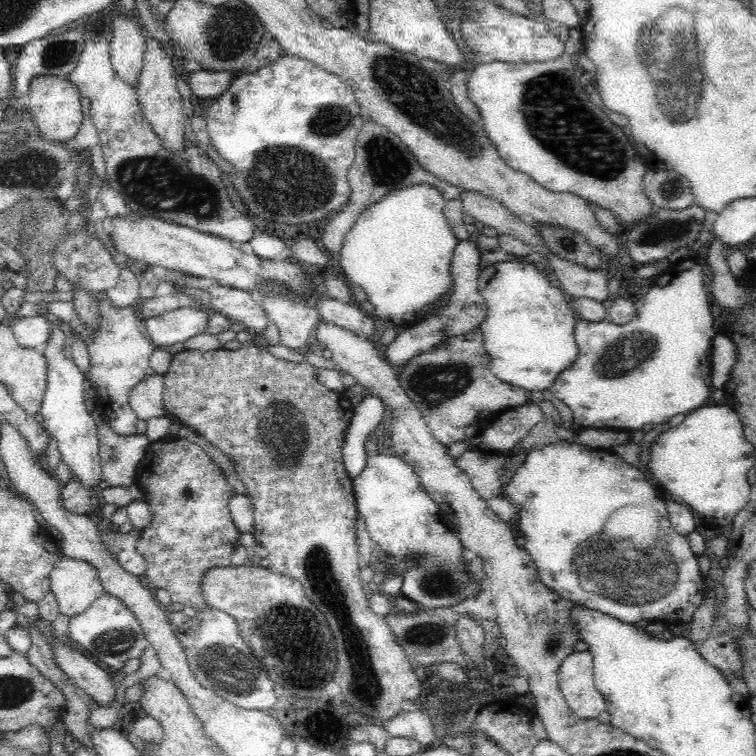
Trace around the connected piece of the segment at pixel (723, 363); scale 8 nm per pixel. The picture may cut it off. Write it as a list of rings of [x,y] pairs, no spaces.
[[[718,332],[712,340],[712,390],[722,388],[728,382],[735,366],[737,350],[734,343],[723,332]]]

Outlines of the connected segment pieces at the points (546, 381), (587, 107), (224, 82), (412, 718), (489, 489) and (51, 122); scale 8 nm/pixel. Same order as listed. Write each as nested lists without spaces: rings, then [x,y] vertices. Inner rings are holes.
[[[518,260],[489,264],[479,274],[479,291],[486,303],[485,317],[479,329],[482,331],[484,348],[489,356],[489,367],[496,379],[518,386],[528,392],[542,392],[549,389],[559,375],[576,362],[578,343],[574,338],[575,310],[569,297],[562,289],[533,264],[524,264]]]
[[[562,53],[554,60],[539,63],[494,61],[478,64],[466,83],[469,98],[479,107],[487,138],[510,168],[528,175],[550,192],[570,193],[612,211],[621,223],[639,225],[648,218],[655,219],[652,216],[655,207],[643,189],[643,176],[649,166],[639,157],[628,131],[616,128],[616,124],[612,124],[606,114],[592,104],[588,98],[589,89],[583,88],[579,81],[579,70],[573,56]]]
[[[206,69],[195,72],[185,73],[187,84],[189,84],[192,93],[199,98],[218,97],[229,88],[234,79],[234,74],[228,71],[214,72]]]
[[[412,707],[385,722],[383,728],[389,732],[391,737],[402,736],[410,740],[417,740],[423,747],[429,748],[437,743],[431,719],[426,712]]]
[[[468,450],[457,458],[456,465],[469,476],[474,490],[487,501],[492,497],[503,496],[500,472],[504,462],[504,456],[486,458]]]
[[[34,76],[28,84],[30,105],[28,110],[36,119],[36,126],[43,139],[52,142],[66,143],[76,137],[82,125],[84,115],[80,102],[80,93],[74,85],[60,76]]]

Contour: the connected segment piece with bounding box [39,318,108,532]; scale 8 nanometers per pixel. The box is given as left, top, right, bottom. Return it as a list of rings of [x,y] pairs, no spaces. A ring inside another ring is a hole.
[[[52,318],[52,332],[48,338],[47,346],[42,355],[48,361],[47,384],[44,398],[42,398],[41,409],[39,412],[43,416],[43,424],[49,434],[56,440],[56,446],[61,454],[63,460],[70,468],[71,473],[75,476],[82,486],[87,486],[93,490],[91,494],[91,503],[89,506],[88,518],[92,518],[92,522],[102,531],[102,520],[106,521],[108,518],[102,513],[103,502],[100,498],[101,485],[100,482],[104,477],[105,467],[100,467],[104,463],[98,456],[98,435],[97,424],[86,411],[84,405],[84,381],[86,378],[80,372],[80,369],[74,364],[71,358],[68,358],[68,346],[65,343],[65,335],[58,327],[58,321]]]

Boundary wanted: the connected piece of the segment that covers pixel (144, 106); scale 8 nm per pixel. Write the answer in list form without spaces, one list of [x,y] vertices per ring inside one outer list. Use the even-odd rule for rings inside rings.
[[[145,34],[143,65],[137,78],[135,92],[145,120],[163,141],[162,145],[167,152],[180,152],[185,140],[185,125],[187,125],[182,113],[183,100],[176,86],[177,73],[179,68],[172,65],[172,59],[168,57],[168,51],[162,47],[160,41]]]

